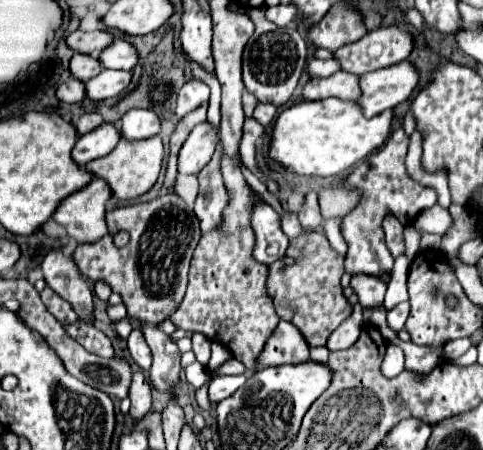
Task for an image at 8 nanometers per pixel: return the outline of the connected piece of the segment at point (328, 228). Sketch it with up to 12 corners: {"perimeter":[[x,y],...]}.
{"perimeter":[[341,217],[325,219],[323,233],[337,253],[345,255]]}

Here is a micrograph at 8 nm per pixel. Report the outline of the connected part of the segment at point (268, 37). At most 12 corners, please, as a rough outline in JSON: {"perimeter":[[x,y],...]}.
{"perimeter":[[249,9],[255,33],[243,51],[243,83],[281,107],[309,57],[295,27]]}

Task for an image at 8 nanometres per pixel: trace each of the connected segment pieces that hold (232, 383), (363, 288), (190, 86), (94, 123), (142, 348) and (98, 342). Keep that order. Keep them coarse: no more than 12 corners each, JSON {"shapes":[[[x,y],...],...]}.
{"shapes":[[[245,375],[213,379],[209,401],[231,397],[247,381]],[[353,277],[351,289],[363,309],[383,305],[387,285],[377,277]],[[199,79],[181,87],[177,117],[209,101],[209,87]],[[99,113],[79,117],[79,135],[97,129],[103,123]],[[139,329],[129,335],[129,351],[143,371],[151,367],[151,351]],[[73,323],[67,333],[87,351],[115,355],[109,337],[91,325]]]}

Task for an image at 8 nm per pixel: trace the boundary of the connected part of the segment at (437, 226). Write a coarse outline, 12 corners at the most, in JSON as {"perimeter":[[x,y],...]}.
{"perimeter":[[441,205],[425,209],[415,227],[425,233],[445,235],[453,219]]}

